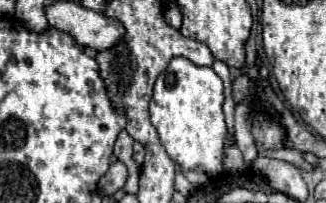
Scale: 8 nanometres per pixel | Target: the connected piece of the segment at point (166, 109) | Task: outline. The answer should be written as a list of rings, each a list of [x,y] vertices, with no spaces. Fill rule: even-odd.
[[[175,57],[157,77],[153,101],[149,103],[151,123],[167,155],[185,171],[195,169],[211,176],[223,173],[223,149],[227,143],[223,99],[223,81],[219,75],[211,67],[199,67],[185,57]]]

